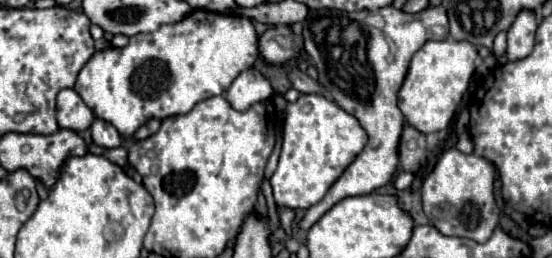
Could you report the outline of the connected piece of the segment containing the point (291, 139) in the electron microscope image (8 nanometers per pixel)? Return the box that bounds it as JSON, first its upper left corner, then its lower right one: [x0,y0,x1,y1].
[270,95,368,209]

